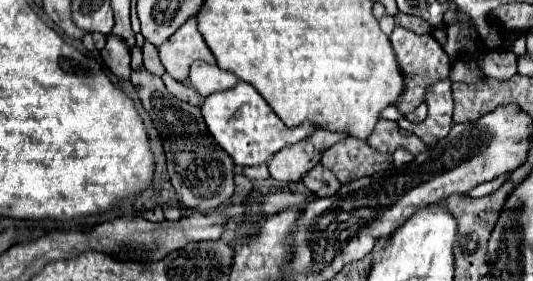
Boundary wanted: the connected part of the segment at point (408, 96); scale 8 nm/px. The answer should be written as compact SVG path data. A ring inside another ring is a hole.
M397 25L389 39L391 39L393 51L395 51L395 59L397 59L401 71L405 75L405 89L403 89L403 95L395 101L395 107L397 107L397 111L401 115L409 115L409 113L413 113L425 101L425 89L429 85L433 85L435 81L441 81L441 79L449 77L451 63L449 63L447 53L435 41L433 35L415 35L413 31L407 31L405 27Z

